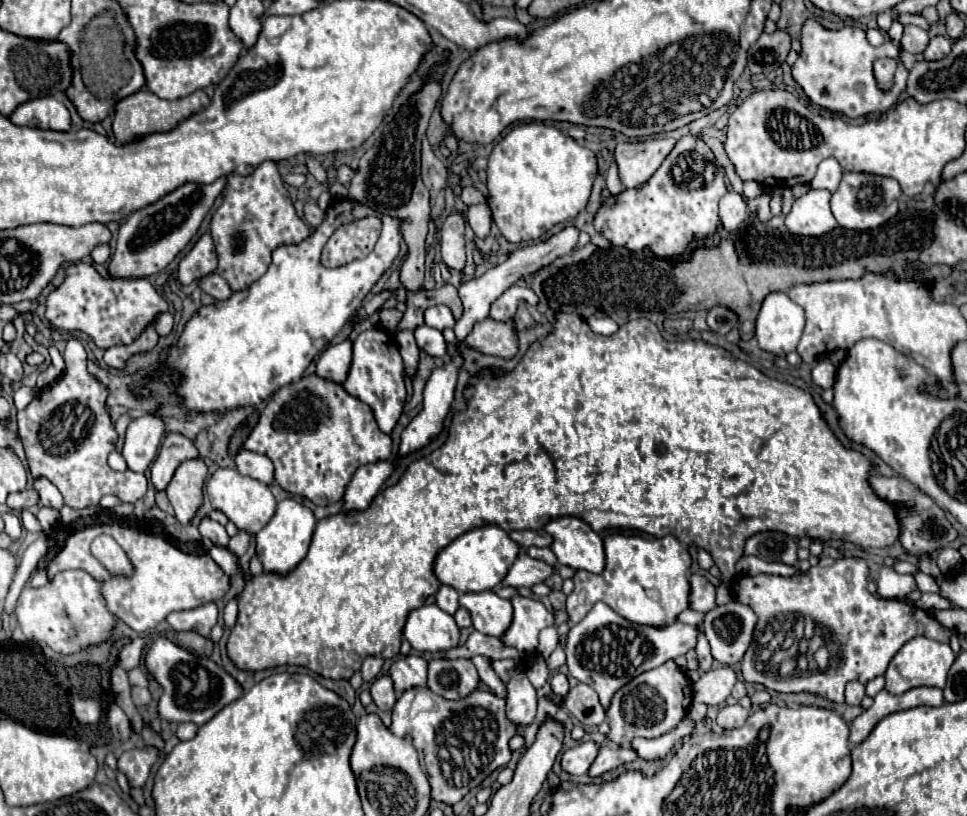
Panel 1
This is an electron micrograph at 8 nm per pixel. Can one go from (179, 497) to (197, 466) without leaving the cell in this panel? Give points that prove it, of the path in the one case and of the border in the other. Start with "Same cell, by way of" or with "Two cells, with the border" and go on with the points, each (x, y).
Same cell, by way of (191, 484)

